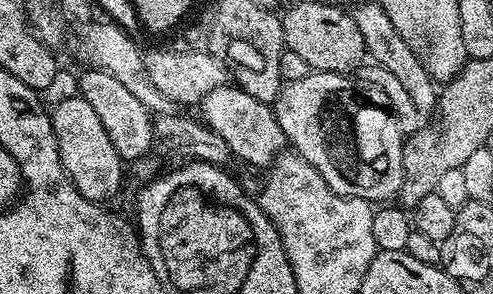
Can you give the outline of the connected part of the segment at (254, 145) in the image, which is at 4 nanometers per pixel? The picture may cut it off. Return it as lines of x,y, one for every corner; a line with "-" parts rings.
225,83
222,87
214,87
214,91
210,91
210,95
200,102
198,112
203,124
226,141
233,158
241,157
248,165
271,166
273,160
285,152
286,142
282,127
278,127
276,122
273,106
254,99
254,95
246,95
246,91
235,84

